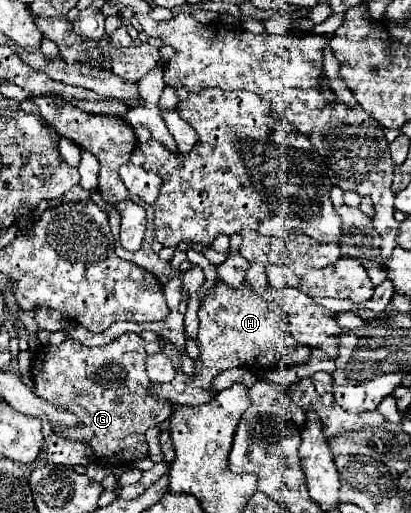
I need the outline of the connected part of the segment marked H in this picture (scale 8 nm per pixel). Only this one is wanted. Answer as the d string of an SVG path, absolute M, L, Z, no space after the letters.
M216 281L214 287L200 301L198 319L200 319L200 327L198 327L196 343L198 343L200 357L194 361L196 373L186 375L182 371L176 371L176 377L170 383L152 383L150 385L150 395L154 399L164 399L164 401L170 401L172 405L202 405L202 403L210 403L214 399L216 391L212 391L212 381L224 369L240 367L240 369L248 369L250 373L256 373L256 371L280 371L280 369L286 369L290 365L302 365L302 363L310 361L310 351L312 349L306 347L306 345L294 343L294 337L292 337L292 333L288 329L286 313L282 313L276 307L274 301L262 299L250 287L250 283L244 283L240 287L230 287L230 285L222 283L222 281Z

